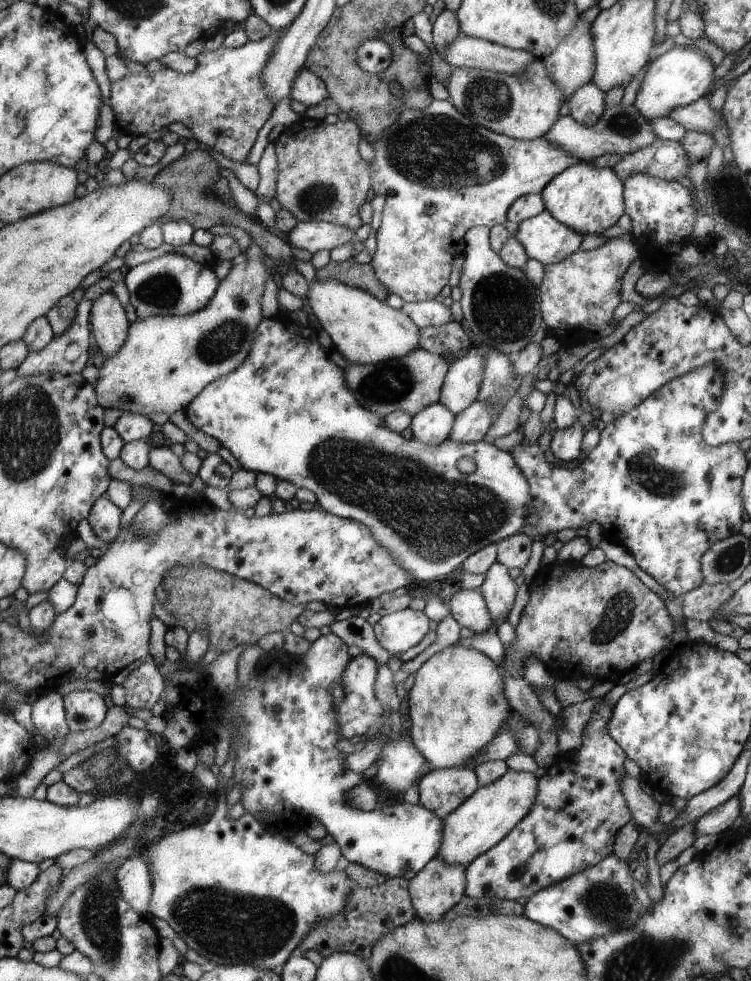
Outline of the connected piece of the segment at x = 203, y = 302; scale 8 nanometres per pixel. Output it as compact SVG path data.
M166 253L128 268L124 277L127 300L141 319L151 316L186 316L206 307L222 282L208 264L200 264L178 253Z

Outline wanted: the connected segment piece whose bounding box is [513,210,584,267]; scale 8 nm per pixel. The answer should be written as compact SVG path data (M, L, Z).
M544 210L539 215L522 221L513 237L523 244L529 259L534 258L545 267L575 255L580 250L584 236L569 229Z

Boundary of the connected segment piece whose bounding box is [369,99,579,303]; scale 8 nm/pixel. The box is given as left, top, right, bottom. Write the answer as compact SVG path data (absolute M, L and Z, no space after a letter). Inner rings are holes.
M436 100L420 110L412 109L404 111L396 122L393 122L387 129L384 129L380 138L372 145L374 154L374 162L369 163L371 166L373 187L378 195L384 195L386 198L384 208L382 210L382 224L377 230L377 249L372 257L370 264L375 268L376 276L383 281L383 285L389 290L390 294L397 294L405 303L415 303L418 301L429 301L436 298L440 294L440 290L448 284L450 272L452 272L452 260L458 254L446 254L446 252L462 252L460 246L464 242L464 232L472 227L488 227L491 229L496 225L503 224L507 221L507 212L510 206L522 195L530 193L541 193L546 190L548 183L562 171L566 171L568 167L574 166L579 162L578 157L573 157L572 153L565 151L560 145L549 141L546 137L538 137L531 141L524 139L513 139L506 135L501 135L487 129L486 127L477 125L471 118L460 113L451 103L450 100Z

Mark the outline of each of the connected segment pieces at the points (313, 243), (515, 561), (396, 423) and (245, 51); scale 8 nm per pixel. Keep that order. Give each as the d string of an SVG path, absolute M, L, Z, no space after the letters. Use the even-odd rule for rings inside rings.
M298 221L296 226L286 234L285 238L292 248L302 248L314 254L318 250L332 250L350 242L356 231L342 225L335 225L324 221Z
M523 532L497 543L497 560L510 568L524 568L530 558L533 538Z
M418 347L402 359L392 359L371 365L348 362L343 369L347 387L351 389L359 404L384 417L388 428L401 433L411 425L414 415L418 415L432 402L438 402L441 395L440 386L443 386L450 368L450 362L442 358L442 355L432 354Z
M272 31L265 39L248 41L244 46L236 48L221 45L216 50L202 51L197 56L195 70L189 73L181 73L173 69L158 70L158 72L143 71L140 74L132 74L126 71L123 79L113 82L113 97L111 105L117 114L117 128L124 135L141 135L158 132L164 126L172 122L182 122L194 134L199 144L206 149L214 150L226 156L234 162L245 163L251 151L258 130L270 118L275 107L273 99L265 92L263 81L259 78L264 65L270 61L272 49L279 36L285 31Z

